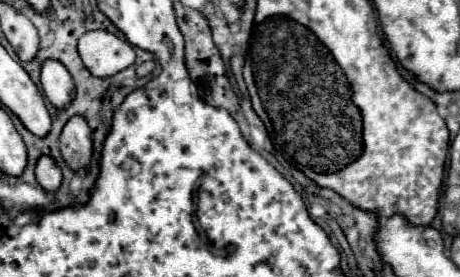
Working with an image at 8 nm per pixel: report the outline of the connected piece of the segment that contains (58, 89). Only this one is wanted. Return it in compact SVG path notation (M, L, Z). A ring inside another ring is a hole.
M48 59L42 67L42 89L46 99L56 109L64 109L66 105L70 105L74 101L72 97L76 95L76 87L70 79L68 69L54 59Z

